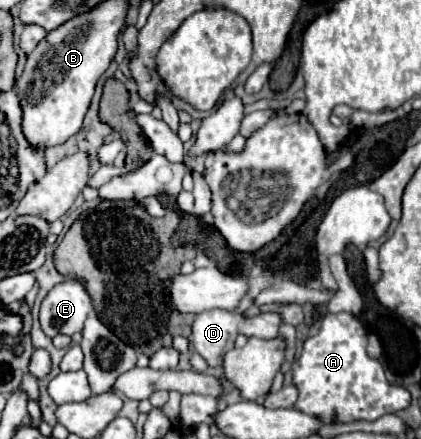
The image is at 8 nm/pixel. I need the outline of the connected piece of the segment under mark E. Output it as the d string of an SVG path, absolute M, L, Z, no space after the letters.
M72 279L56 285L40 307L40 323L48 337L58 333L72 335L82 331L86 315L92 311L92 301L86 289Z

